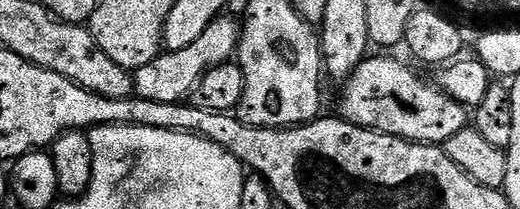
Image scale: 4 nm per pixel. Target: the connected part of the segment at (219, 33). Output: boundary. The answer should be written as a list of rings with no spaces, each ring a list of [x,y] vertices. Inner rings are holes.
[[[218,18],[208,26],[206,33],[202,33],[202,37],[198,37],[198,41],[186,45],[186,49],[165,50],[154,61],[150,61],[150,65],[142,65],[142,69],[134,73],[135,98],[159,103],[185,102],[196,90],[200,78],[206,72],[212,67],[221,67],[237,54],[240,45],[240,28],[241,24],[235,18]]]

